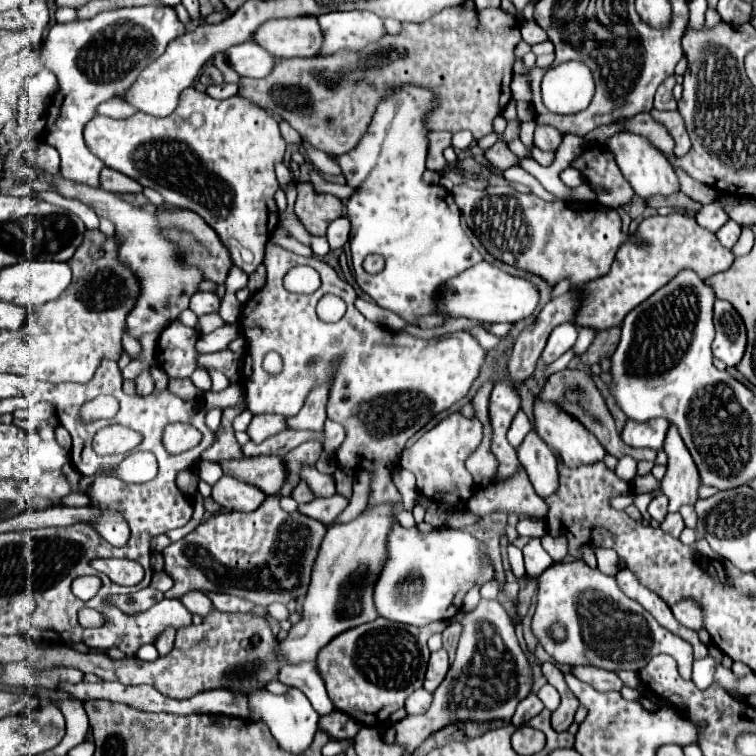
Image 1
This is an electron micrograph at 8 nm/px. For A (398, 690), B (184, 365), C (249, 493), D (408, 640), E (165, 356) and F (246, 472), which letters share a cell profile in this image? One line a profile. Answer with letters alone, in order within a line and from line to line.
A D
B E
C
F

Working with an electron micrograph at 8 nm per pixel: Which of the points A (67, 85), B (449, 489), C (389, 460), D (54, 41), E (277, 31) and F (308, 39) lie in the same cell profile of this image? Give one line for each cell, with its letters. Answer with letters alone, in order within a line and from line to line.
A D
B
C
E F

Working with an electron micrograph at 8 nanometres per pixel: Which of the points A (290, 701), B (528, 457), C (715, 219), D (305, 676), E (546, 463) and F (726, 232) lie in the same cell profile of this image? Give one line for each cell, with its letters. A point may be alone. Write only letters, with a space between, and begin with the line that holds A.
A
B E
C
D
F

